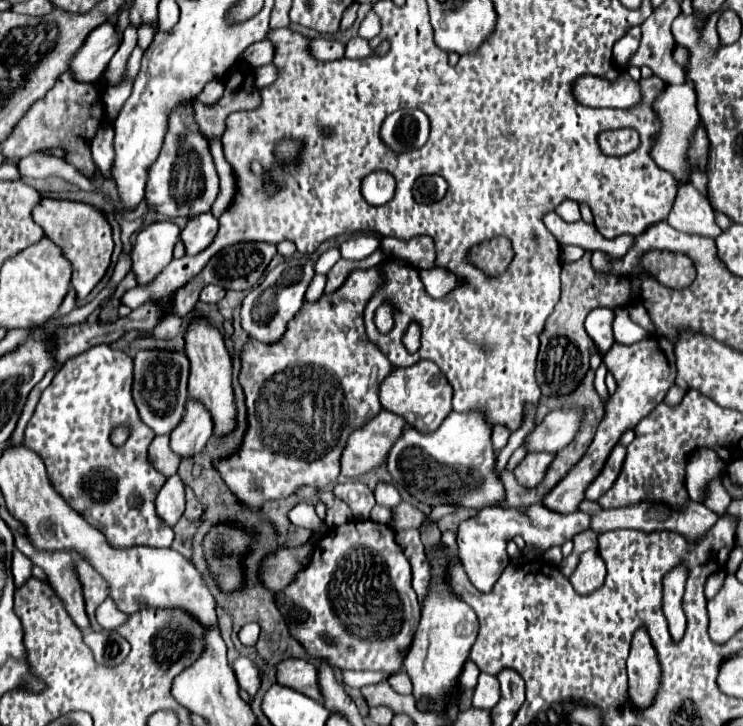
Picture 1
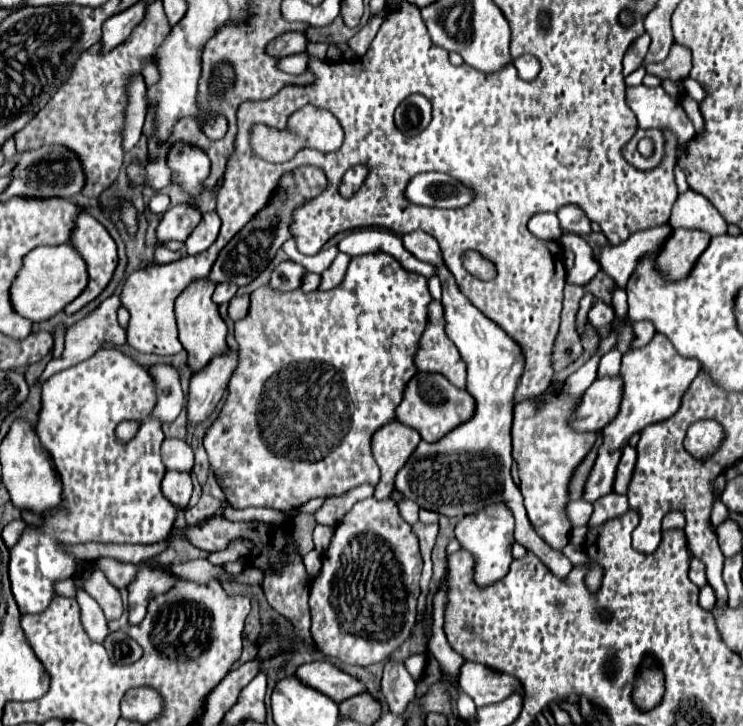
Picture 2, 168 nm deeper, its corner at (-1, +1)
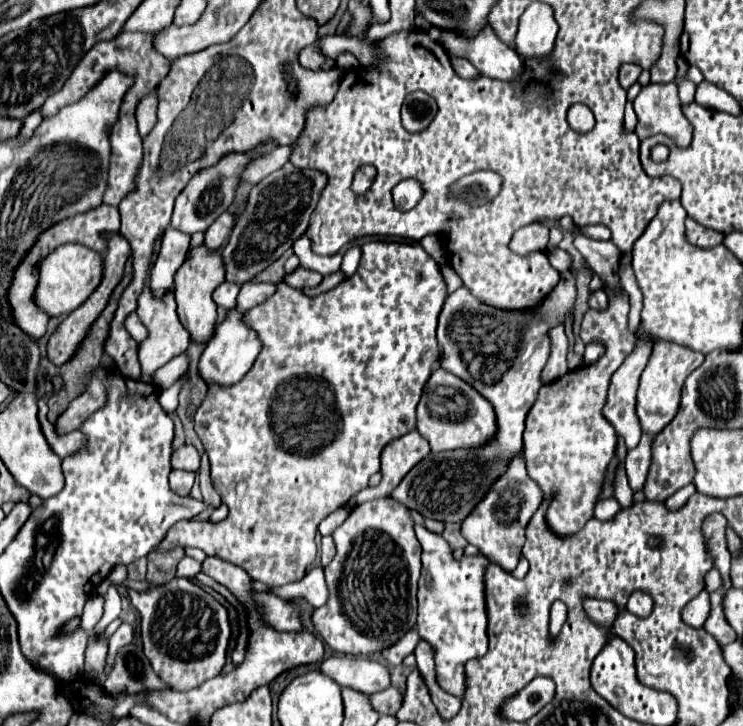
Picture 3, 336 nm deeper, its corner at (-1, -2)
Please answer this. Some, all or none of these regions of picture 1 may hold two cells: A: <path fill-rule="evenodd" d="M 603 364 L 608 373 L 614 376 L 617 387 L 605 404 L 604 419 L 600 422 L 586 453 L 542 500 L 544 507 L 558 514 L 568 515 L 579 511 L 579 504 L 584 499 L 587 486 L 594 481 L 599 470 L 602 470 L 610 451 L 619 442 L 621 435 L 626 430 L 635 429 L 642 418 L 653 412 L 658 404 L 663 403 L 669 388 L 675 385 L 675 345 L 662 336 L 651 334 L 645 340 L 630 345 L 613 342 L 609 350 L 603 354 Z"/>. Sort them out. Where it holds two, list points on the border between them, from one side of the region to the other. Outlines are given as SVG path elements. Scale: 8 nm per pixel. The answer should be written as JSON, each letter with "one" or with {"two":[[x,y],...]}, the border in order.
{"A":"one"}

